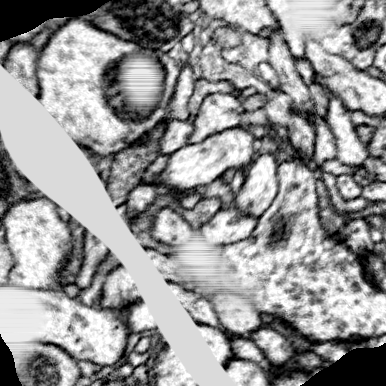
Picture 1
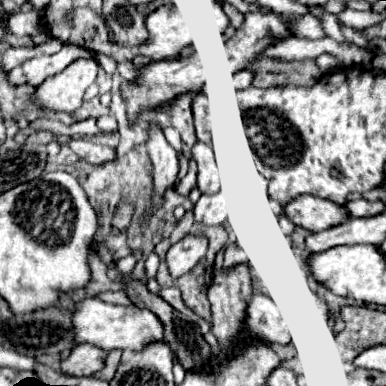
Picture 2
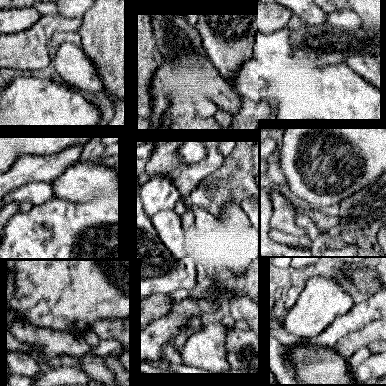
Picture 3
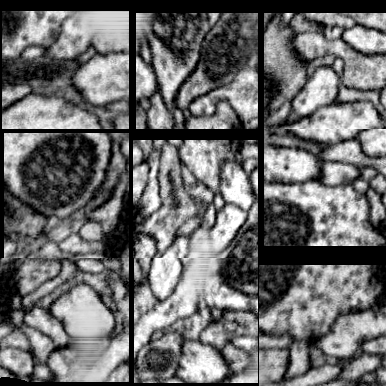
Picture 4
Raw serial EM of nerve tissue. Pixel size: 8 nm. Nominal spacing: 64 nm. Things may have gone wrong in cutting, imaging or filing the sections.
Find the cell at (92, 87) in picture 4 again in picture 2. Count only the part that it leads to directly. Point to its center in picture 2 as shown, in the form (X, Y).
(133, 327)

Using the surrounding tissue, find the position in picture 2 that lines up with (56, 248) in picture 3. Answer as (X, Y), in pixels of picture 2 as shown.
(325, 154)

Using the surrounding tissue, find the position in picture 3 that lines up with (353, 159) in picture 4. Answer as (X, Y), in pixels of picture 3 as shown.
(28, 178)

